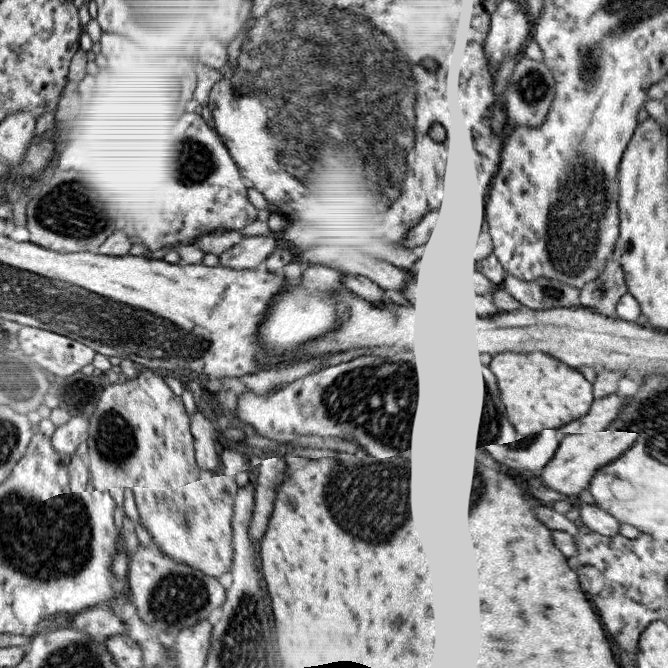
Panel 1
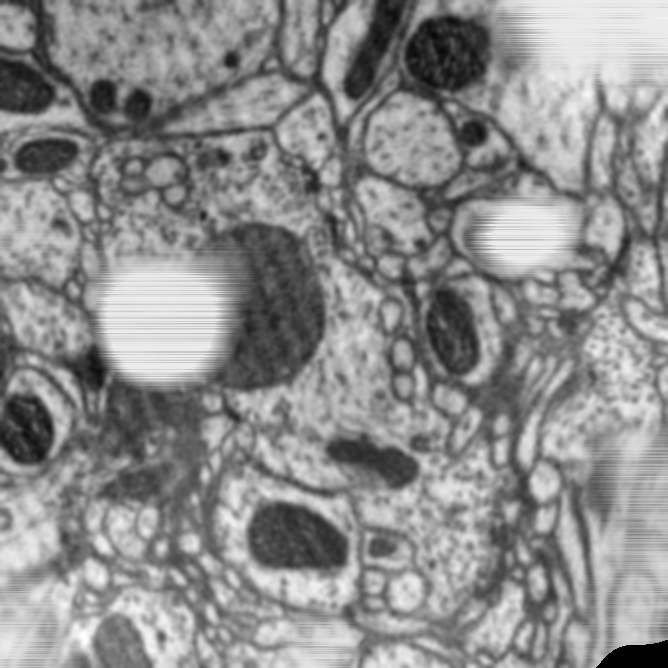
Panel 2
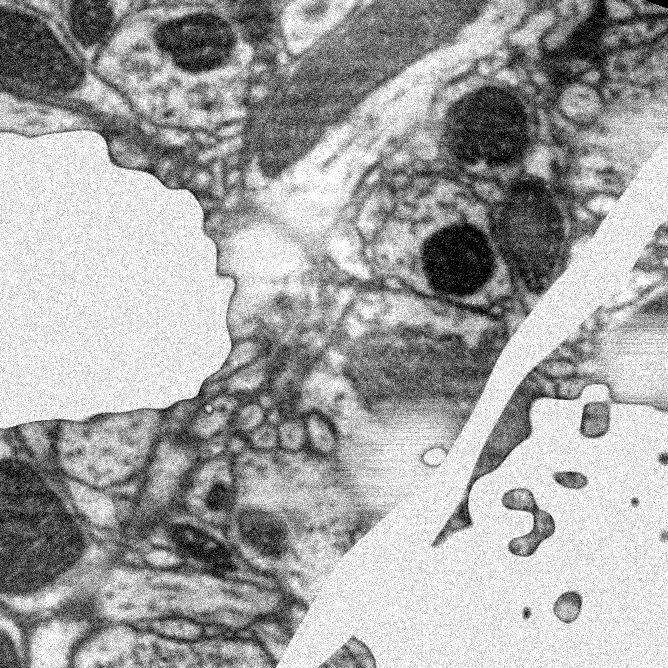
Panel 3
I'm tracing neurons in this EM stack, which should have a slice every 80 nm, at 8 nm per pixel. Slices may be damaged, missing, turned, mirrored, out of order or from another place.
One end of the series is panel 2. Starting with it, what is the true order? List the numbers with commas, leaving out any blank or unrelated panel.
2, 3, 1

